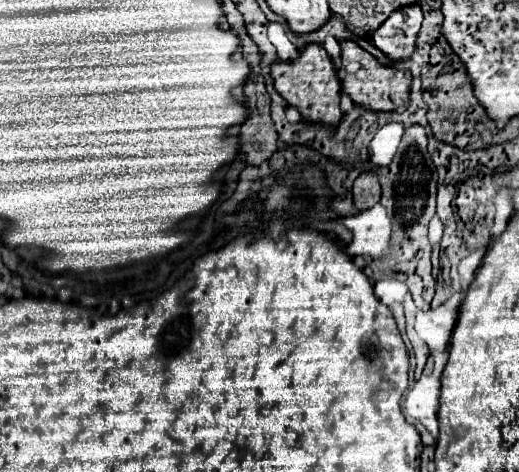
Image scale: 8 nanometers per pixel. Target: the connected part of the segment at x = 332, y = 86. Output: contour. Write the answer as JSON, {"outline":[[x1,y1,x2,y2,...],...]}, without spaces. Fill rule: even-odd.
{"outline":[[307,44,295,60,277,60,271,64,271,76,275,90,285,98,287,104,297,106,305,120,315,120,321,124,339,124,341,108,339,94,341,82,337,78,337,68,327,50,321,44]]}

